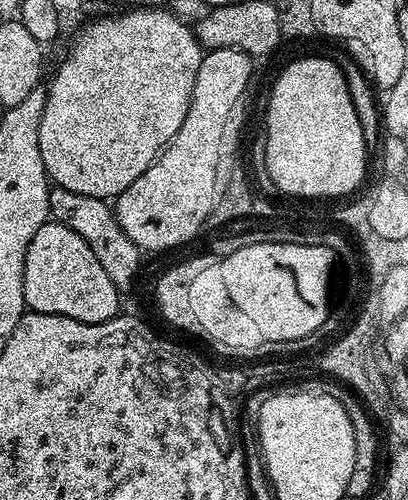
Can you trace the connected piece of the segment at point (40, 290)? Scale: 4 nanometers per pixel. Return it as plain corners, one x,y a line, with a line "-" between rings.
46,222
35,232
24,259
23,288
25,305
32,312
58,312
85,324
112,320
119,312
119,289
107,278
107,270
99,266
95,254
91,254
91,246
56,222

